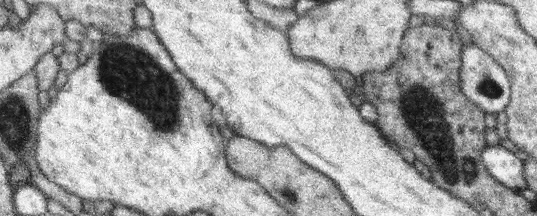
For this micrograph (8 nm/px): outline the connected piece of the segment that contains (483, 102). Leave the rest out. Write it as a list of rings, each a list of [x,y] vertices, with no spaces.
[[[462,44],[459,89],[484,113],[496,114],[509,102],[510,86],[504,71],[486,52]]]

